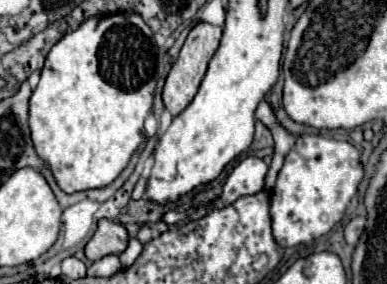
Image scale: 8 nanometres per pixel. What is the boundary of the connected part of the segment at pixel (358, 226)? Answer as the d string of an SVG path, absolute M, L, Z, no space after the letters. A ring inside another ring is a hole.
M357 216L357 218L351 218L349 224L345 226L345 240L349 246L355 246L355 242L359 240L359 234L363 232L363 222L365 222L365 218Z

